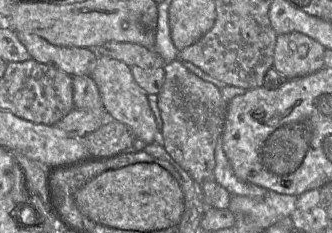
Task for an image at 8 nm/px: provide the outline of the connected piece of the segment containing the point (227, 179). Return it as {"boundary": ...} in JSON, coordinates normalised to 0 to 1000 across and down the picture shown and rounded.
{"boundary":[[[666,584],[654,597],[645,670],[645,773],[675,803],[696,837],[729,837],[753,850],[795,850],[795,841],[804,837],[810,815],[738,781],[708,751],[687,678],[675,657]]]}

